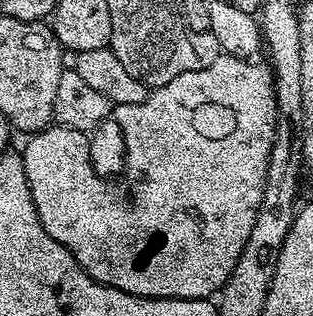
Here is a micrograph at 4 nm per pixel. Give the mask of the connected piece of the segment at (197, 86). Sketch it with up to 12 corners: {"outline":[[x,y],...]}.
{"outline":[[220,53],[121,104],[143,187],[82,130],[21,147],[41,224],[93,280],[210,299],[265,192],[266,65]]}

